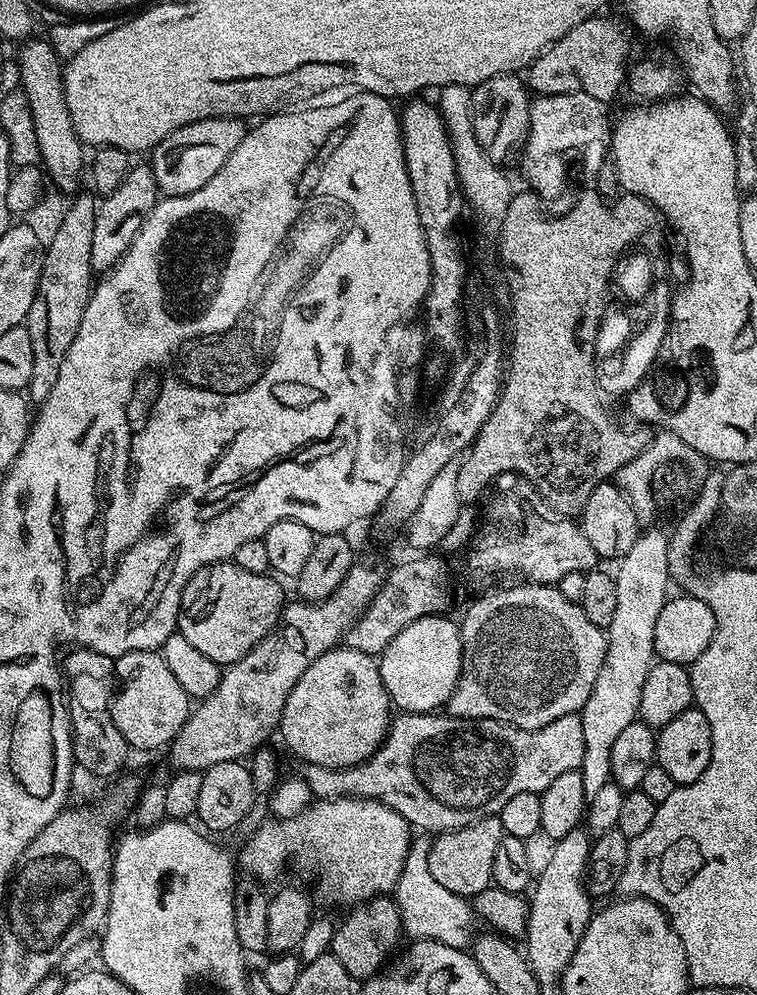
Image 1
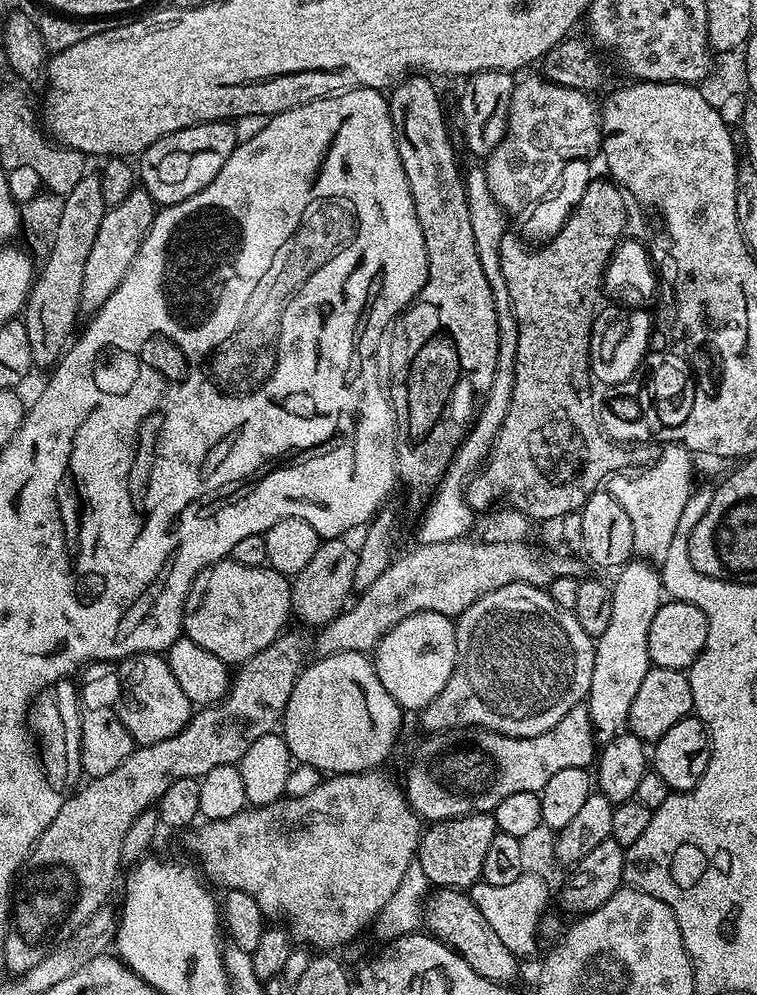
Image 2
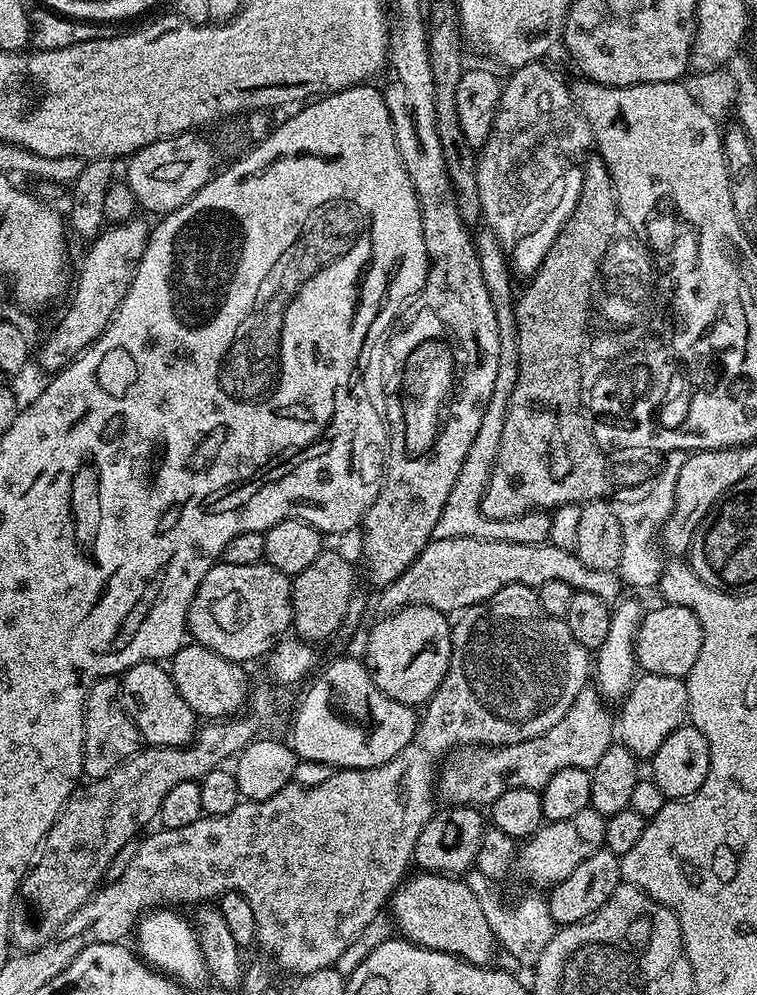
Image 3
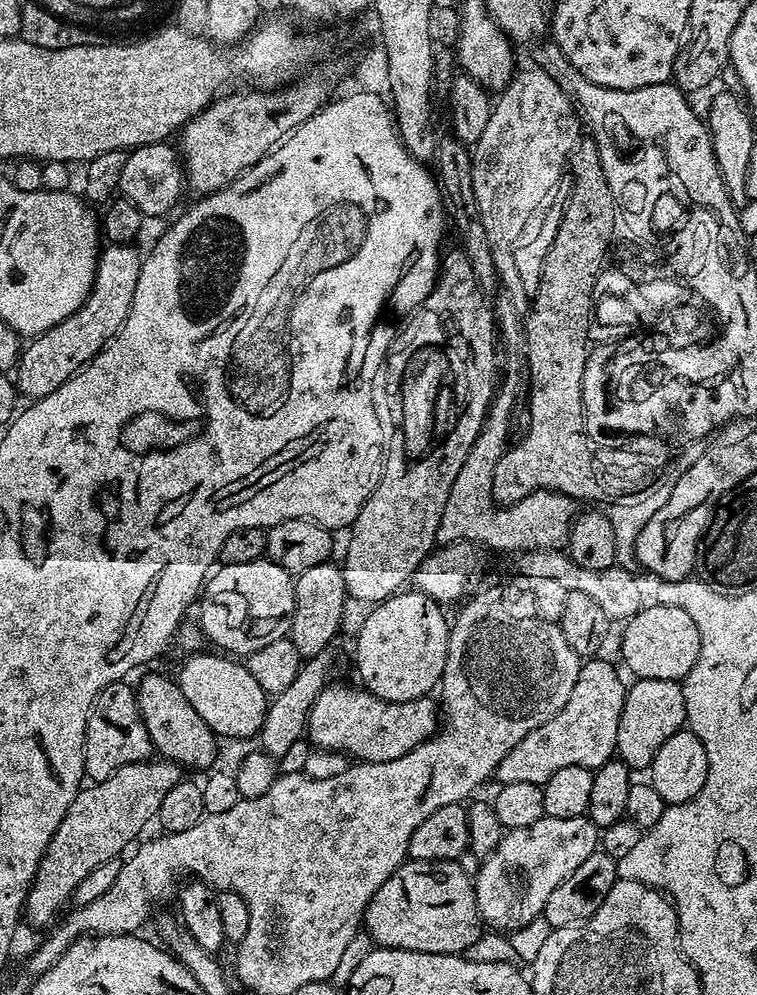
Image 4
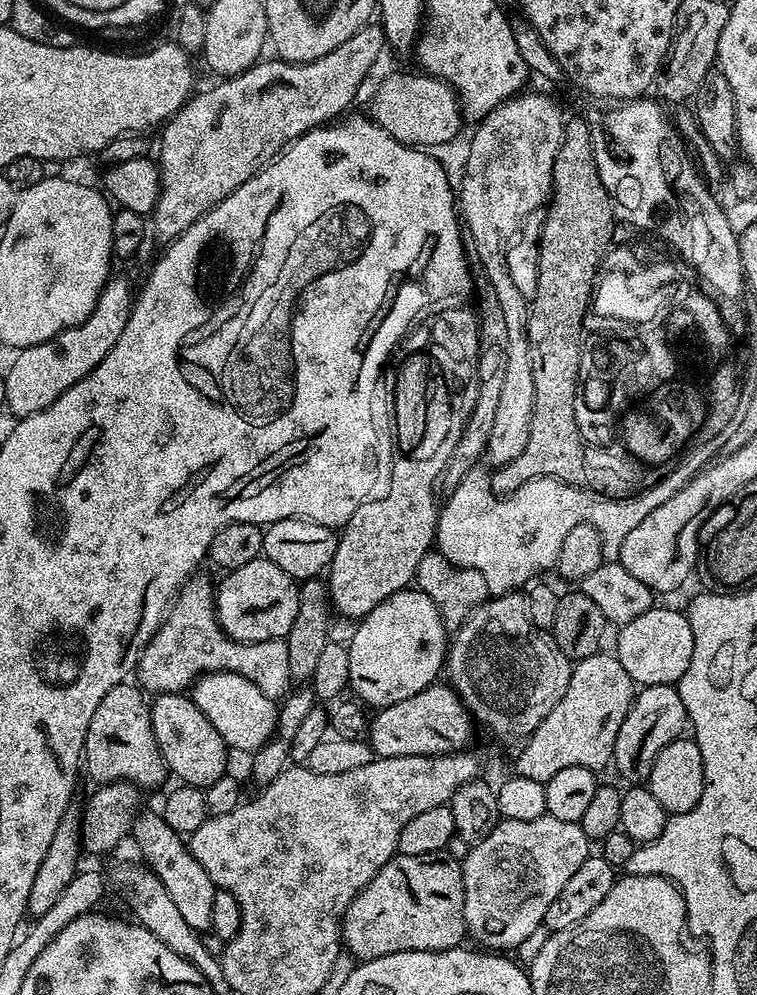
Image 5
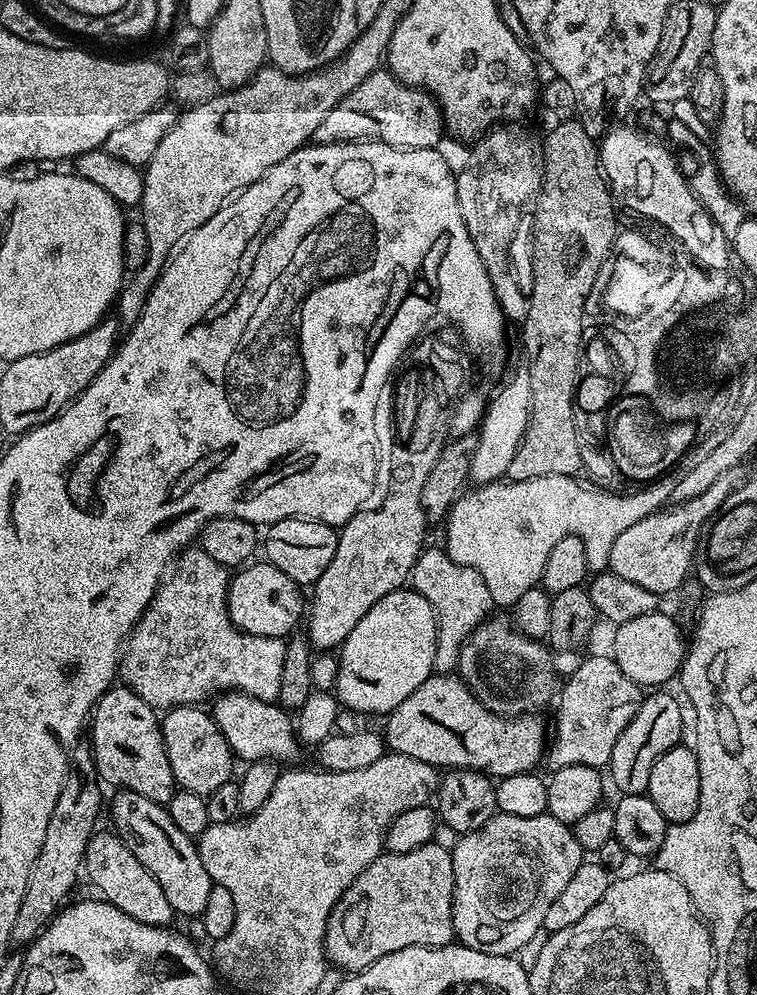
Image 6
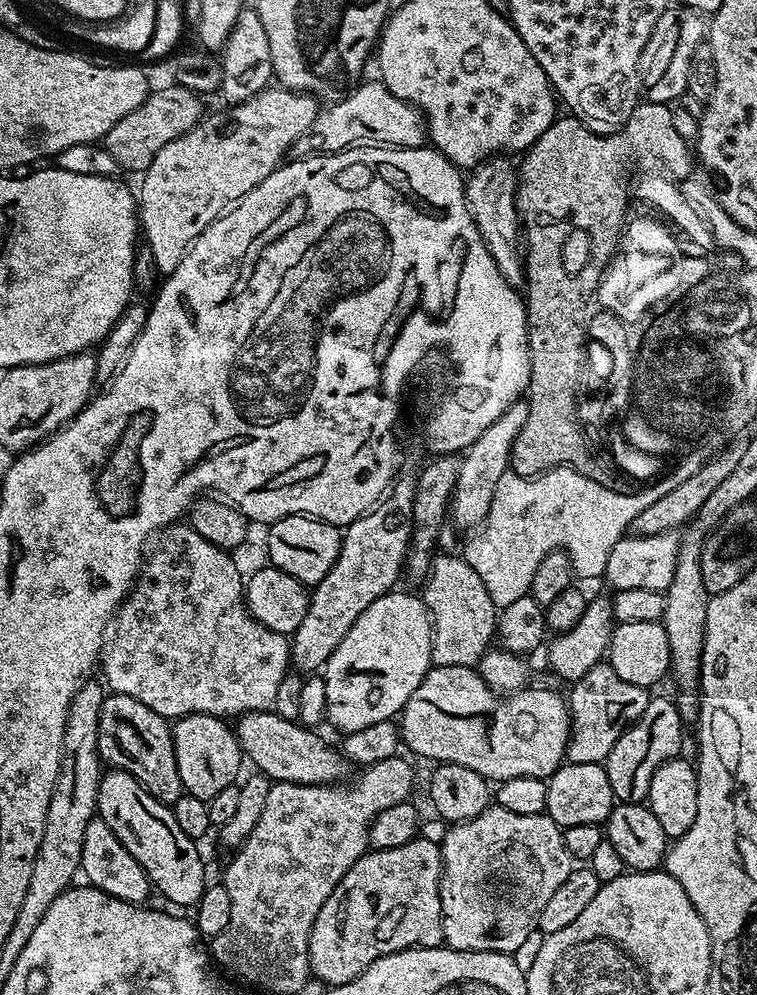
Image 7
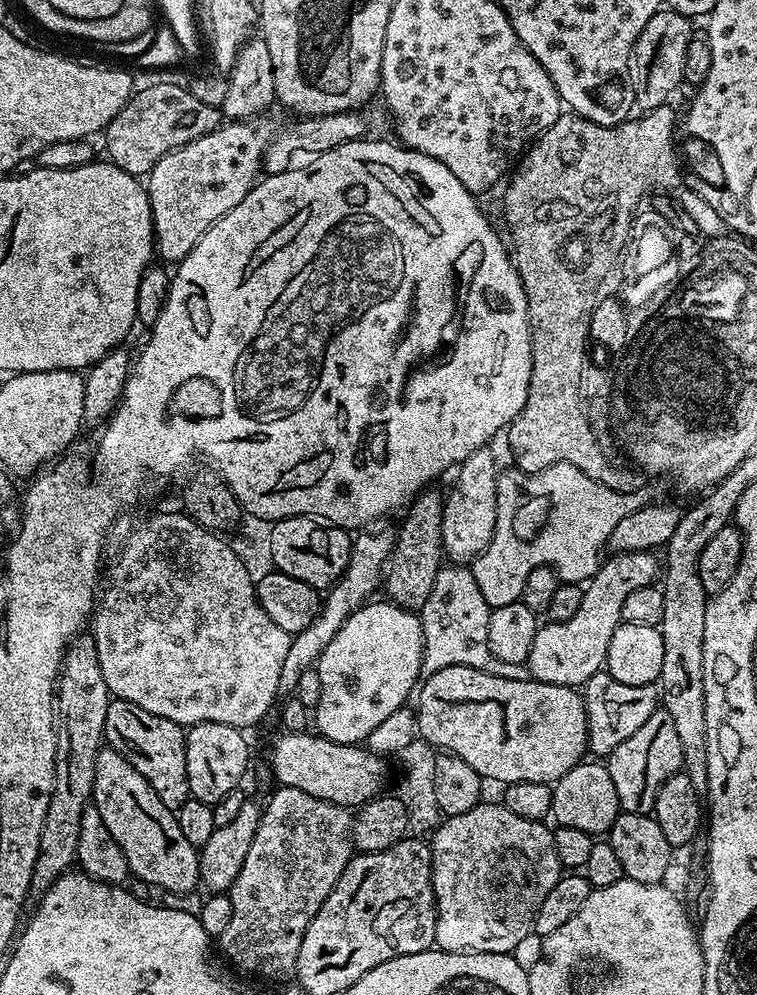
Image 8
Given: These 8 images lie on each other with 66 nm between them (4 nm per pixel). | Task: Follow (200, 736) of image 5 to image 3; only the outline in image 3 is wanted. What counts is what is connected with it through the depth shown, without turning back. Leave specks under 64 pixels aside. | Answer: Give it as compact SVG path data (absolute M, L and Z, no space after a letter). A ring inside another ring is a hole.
M147 660L127 668L118 684L118 699L136 729L140 731L141 741L145 745L182 748L196 739L196 712L190 710L190 706L186 706L186 698L178 694L178 686L174 686L172 673L163 663Z

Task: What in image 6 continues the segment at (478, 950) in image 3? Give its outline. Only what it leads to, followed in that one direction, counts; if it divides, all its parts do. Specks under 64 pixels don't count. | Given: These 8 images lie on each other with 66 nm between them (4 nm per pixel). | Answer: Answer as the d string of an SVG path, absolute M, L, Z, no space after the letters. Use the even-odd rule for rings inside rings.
M435 842L418 846L406 854L385 851L342 894L328 919L324 935L324 955L335 967L348 974L363 972L378 958L407 948L444 948L453 943L452 895L454 894L454 866L447 847Z

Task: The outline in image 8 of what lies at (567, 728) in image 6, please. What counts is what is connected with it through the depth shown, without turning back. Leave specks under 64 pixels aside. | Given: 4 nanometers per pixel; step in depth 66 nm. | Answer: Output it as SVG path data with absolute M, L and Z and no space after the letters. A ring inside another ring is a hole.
M606 670L594 674L585 682L582 695L584 709L586 710L586 722L588 723L588 752L596 755L596 758L606 758L619 744L626 742L650 714L658 711L658 692L653 685L626 686L626 682L618 682Z

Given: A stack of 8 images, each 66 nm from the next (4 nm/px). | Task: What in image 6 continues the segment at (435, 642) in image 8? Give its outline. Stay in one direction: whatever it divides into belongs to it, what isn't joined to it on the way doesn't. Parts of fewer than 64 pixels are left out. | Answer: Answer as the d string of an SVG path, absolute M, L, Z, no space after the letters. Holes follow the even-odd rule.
M428 546L421 552L412 568L410 584L413 591L422 594L435 610L437 634L434 670L440 674L453 673L459 667L461 648L469 634L493 611L490 590L487 589L482 574L473 567L454 562L440 546Z

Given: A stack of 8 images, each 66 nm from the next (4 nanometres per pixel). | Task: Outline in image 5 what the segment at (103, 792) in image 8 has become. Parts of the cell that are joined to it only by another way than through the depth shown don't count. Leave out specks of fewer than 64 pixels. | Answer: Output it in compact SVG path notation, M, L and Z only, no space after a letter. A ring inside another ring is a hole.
M141 811L136 821L132 823L131 839L136 839L140 852L144 855L143 863L151 872L161 880L162 885L170 894L171 901L178 906L186 922L197 934L204 934L212 927L212 915L214 914L214 894L218 891L212 883L210 874L202 870L202 866L194 858L194 854L188 851L185 837L179 836L170 826L166 826L163 815L159 811Z

